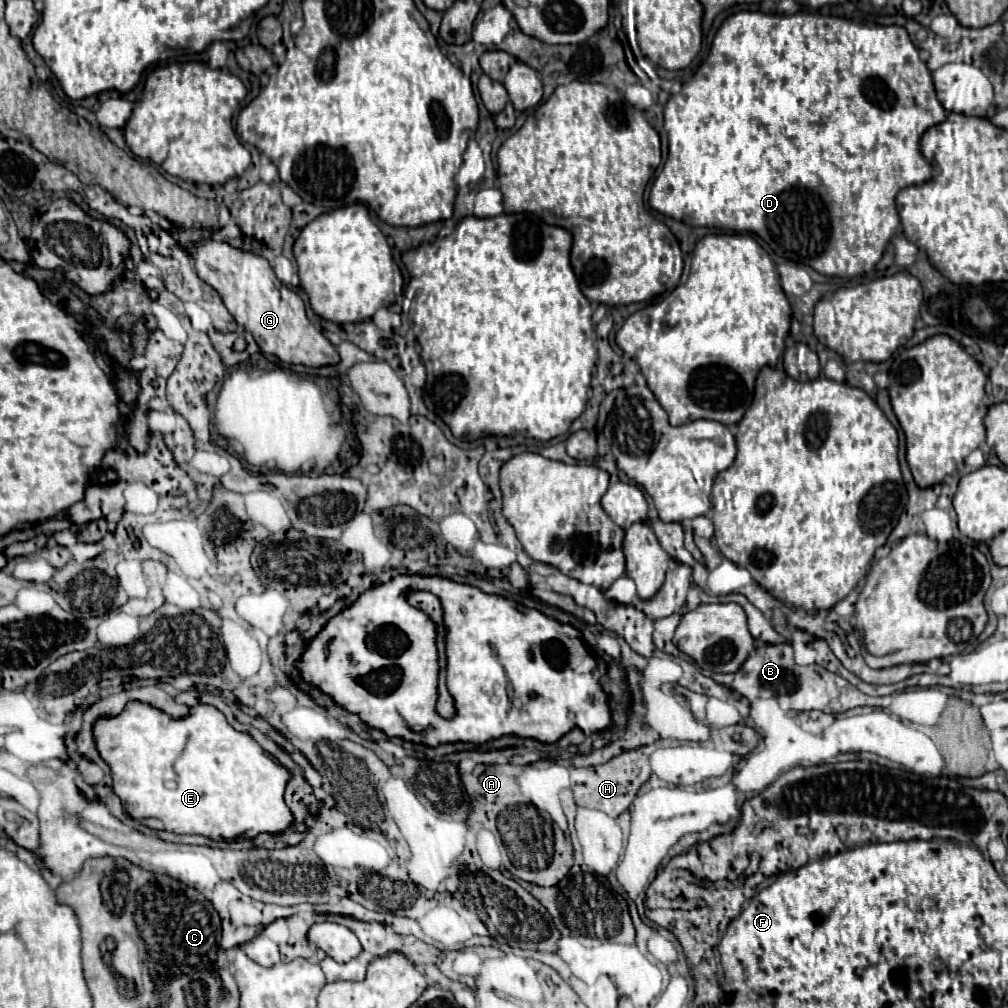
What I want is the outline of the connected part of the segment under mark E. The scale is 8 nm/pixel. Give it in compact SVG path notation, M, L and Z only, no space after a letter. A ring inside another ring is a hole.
M127 702L127 706L123 708L121 714L117 716L101 716L95 720L93 724L93 736L95 736L95 748L99 752L99 756L109 764L111 768L111 778L113 778L113 792L121 798L121 804L125 808L125 812L135 818L135 820L143 820L143 818L157 818L163 822L165 830L171 830L171 832L177 832L177 834L201 834L201 836L207 836L211 840L233 840L233 838L255 838L257 834L261 832L271 832L271 834L277 834L277 832L283 832L291 822L293 822L293 814L291 810L287 808L285 800L283 800L283 792L285 792L285 784L289 780L289 772L279 766L273 756L269 756L249 734L245 732L237 732L229 726L229 722L225 720L225 716L213 708L213 706L207 706L207 704L197 704L189 710L189 714L185 718L171 718L169 714L161 712L159 708L153 708L149 704L143 704L143 702ZM179 736L187 736L187 742L179 754Z

